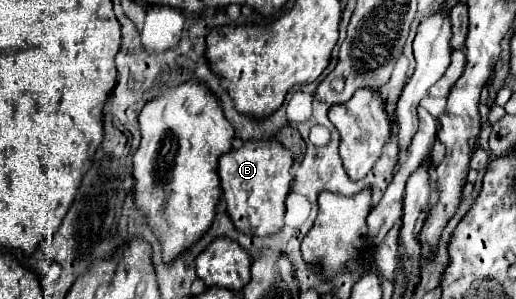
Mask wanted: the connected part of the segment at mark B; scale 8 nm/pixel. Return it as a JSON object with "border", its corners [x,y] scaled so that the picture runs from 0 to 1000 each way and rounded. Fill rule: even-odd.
{"border":[[[502,468],[448,502],[424,535],[424,595],[440,716],[455,763],[483,789],[529,789],[548,763],[552,662],[564,629],[568,515],[533,468]]]}

